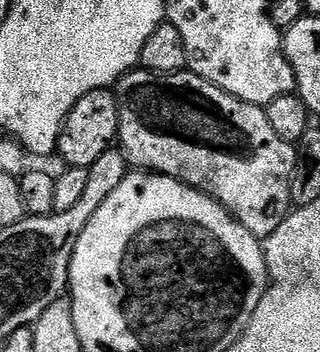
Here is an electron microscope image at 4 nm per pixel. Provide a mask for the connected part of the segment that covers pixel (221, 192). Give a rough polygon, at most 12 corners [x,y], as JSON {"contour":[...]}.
{"contour":[[187,70],[116,81],[129,165],[257,238],[293,207],[296,148]]}

